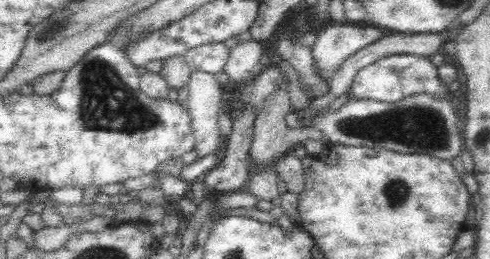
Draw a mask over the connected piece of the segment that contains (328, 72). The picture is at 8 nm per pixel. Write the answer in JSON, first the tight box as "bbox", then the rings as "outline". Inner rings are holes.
{"bbox":[310,24,384,84],"outline":[[[344,24],[326,25],[318,33],[310,48],[317,74],[327,84],[332,84],[331,76],[342,64],[354,56],[358,50],[373,44],[384,35],[384,30],[374,26],[352,26]]]}

